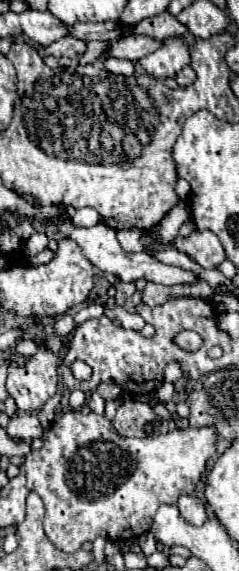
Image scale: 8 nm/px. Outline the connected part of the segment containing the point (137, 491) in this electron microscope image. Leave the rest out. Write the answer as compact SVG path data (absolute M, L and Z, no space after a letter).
M67 411L53 421L45 433L43 447L25 457L23 469L27 473L27 487L45 503L45 533L49 541L65 553L75 553L85 541L93 541L95 537L119 541L147 533L159 505L175 503L181 495L193 495L207 467L207 459L215 455L215 441L215 427L175 429L167 435L145 439L121 437L113 431L113 423L105 415Z

